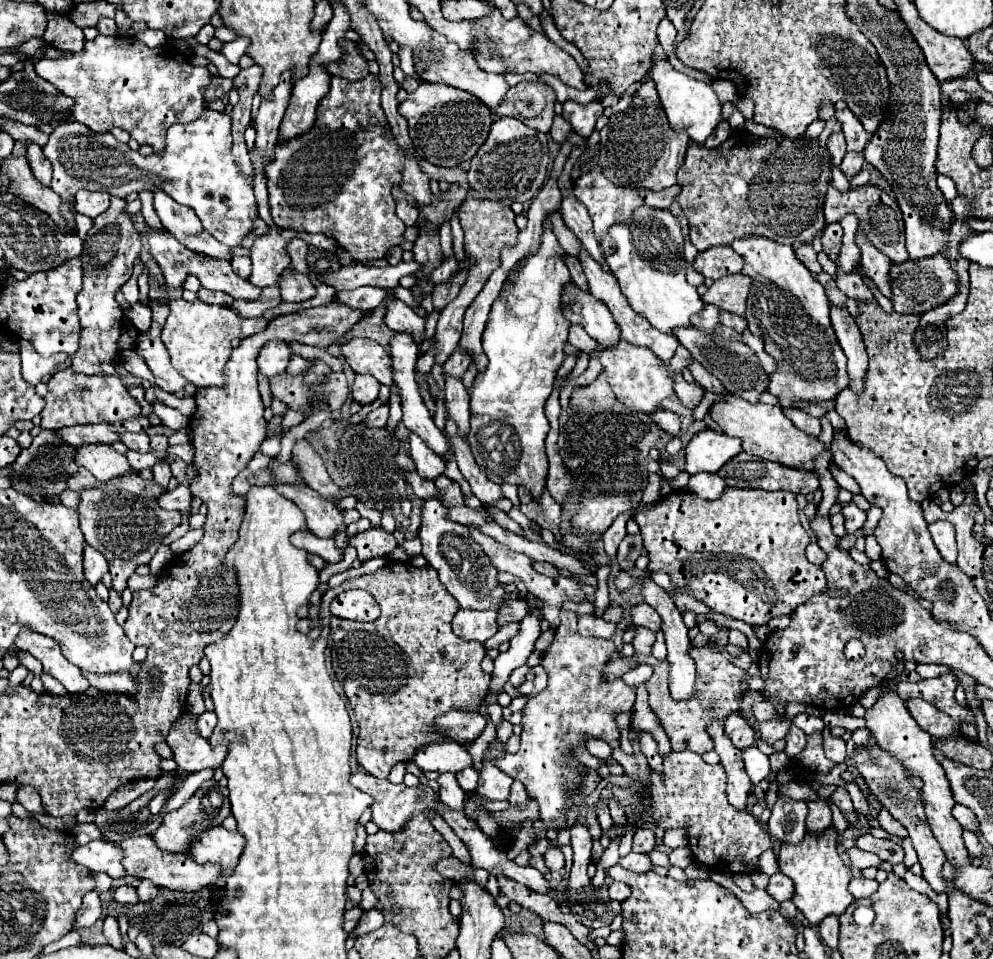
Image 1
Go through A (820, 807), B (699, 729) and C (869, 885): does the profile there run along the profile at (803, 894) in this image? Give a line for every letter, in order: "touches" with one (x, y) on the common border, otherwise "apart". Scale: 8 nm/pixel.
A: touches (818, 833)
B: apart
C: touches (848, 889)

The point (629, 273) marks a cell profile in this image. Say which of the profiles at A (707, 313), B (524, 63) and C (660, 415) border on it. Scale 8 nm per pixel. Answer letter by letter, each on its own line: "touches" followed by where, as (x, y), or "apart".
A: touches (694, 313)
B: apart
C: apart

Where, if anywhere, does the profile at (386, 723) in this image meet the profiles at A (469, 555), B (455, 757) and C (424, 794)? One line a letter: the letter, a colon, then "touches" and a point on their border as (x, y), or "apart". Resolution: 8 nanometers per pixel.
A: touches (444, 586)
B: touches (425, 744)
C: touches (372, 775)

